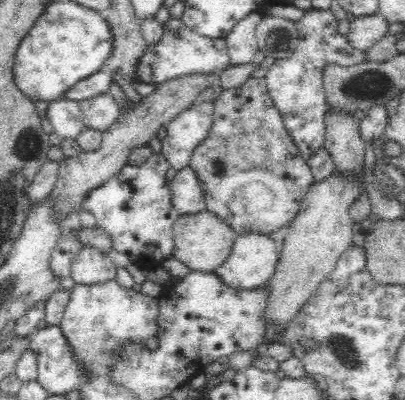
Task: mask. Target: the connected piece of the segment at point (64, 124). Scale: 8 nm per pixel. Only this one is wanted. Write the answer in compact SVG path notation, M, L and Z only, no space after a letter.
M51 100L46 114L52 131L60 137L75 139L86 128L80 105L75 100Z

